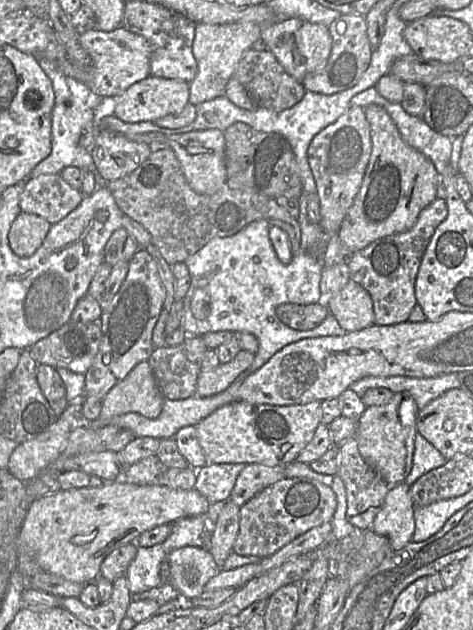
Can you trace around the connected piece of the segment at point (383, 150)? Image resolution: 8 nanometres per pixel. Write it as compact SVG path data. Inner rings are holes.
M370 104L364 107L364 112L370 126L371 155L360 190L338 232L342 244L351 253L377 239L412 228L420 212L436 199L441 181L430 159L403 140L384 108Z

